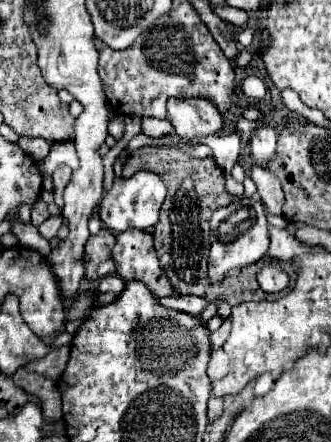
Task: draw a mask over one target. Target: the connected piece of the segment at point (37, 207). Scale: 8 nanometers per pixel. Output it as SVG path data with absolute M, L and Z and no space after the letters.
M37 200L37 202L33 204L33 210L31 210L31 222L33 222L33 226L39 226L39 224L45 222L49 216L51 216L51 214L49 214L47 204L45 204L43 200Z

